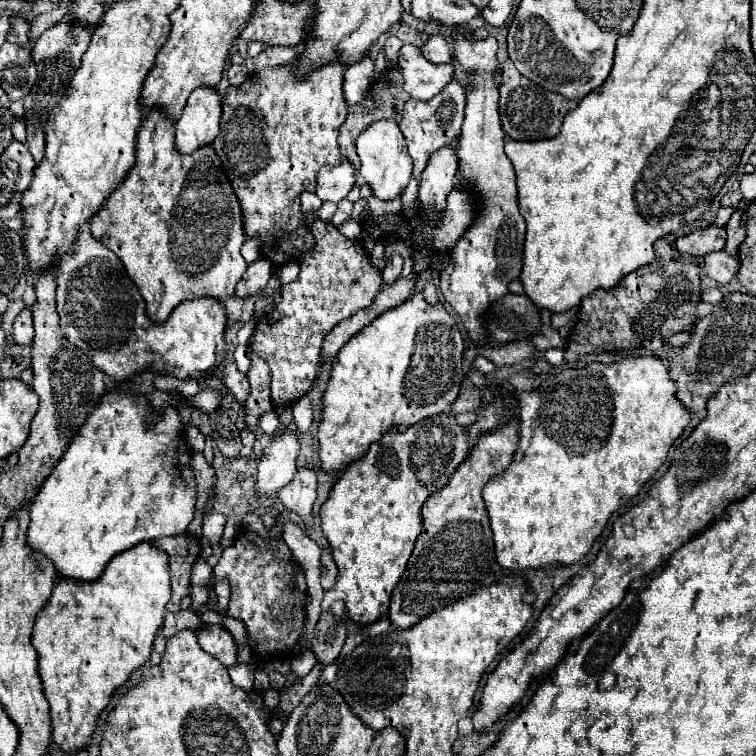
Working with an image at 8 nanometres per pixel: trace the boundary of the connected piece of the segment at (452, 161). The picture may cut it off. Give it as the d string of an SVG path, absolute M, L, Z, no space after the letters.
M444 146L434 156L430 156L428 166L422 172L418 200L424 208L442 210L446 206L446 196L454 186L454 176L458 174L458 154L454 146Z

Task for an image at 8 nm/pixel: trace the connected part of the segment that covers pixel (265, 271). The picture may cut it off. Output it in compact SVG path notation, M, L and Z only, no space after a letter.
M258 258L248 266L248 272L238 282L236 296L246 298L246 296L260 294L270 278L272 278L272 262L268 258Z

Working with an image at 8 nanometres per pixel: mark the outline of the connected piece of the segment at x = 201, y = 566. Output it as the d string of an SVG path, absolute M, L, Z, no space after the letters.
M198 558L192 568L192 584L208 588L210 580L212 580L212 566L204 558Z

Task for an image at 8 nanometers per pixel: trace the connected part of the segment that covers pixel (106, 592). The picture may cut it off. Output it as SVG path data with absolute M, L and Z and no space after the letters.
M142 542L116 554L94 582L60 578L50 600L38 612L32 646L40 656L40 678L50 702L54 742L68 754L86 746L98 714L110 694L130 672L148 662L156 630L164 622L170 600L170 570L166 552Z

